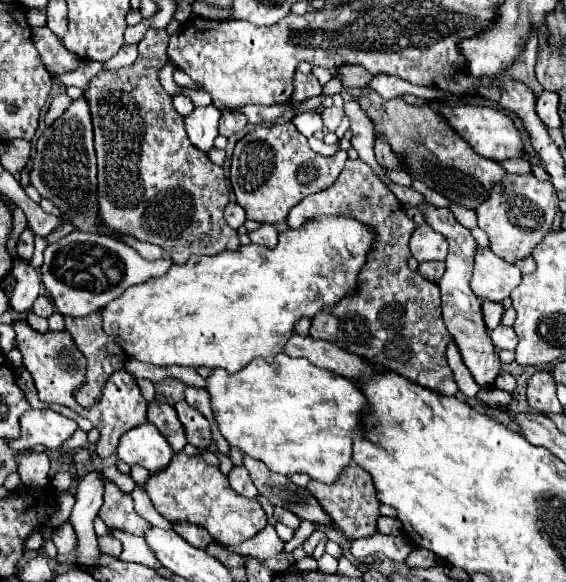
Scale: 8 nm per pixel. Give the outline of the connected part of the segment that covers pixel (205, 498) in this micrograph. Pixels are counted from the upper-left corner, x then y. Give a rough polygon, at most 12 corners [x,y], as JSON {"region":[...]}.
{"region":[[175,453],[147,483],[167,521],[239,545],[267,525],[201,455]]}

